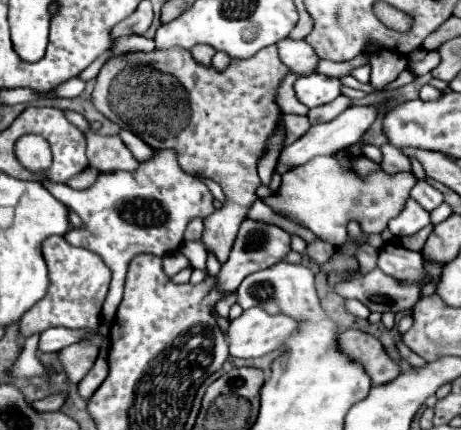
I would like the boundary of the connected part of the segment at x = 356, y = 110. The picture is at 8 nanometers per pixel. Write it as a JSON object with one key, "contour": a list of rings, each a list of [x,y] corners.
{"contour":[[[353,105],[349,109],[345,109],[341,115],[337,115],[335,119],[327,121],[327,123],[315,123],[311,125],[311,129],[293,145],[285,147],[285,151],[281,151],[279,155],[279,163],[277,163],[277,171],[283,173],[287,169],[293,169],[297,165],[303,165],[307,161],[311,161],[317,155],[331,155],[337,149],[349,147],[353,143],[359,143],[361,137],[365,135],[365,131],[373,125],[373,121],[379,115],[379,107],[377,105]]]}

